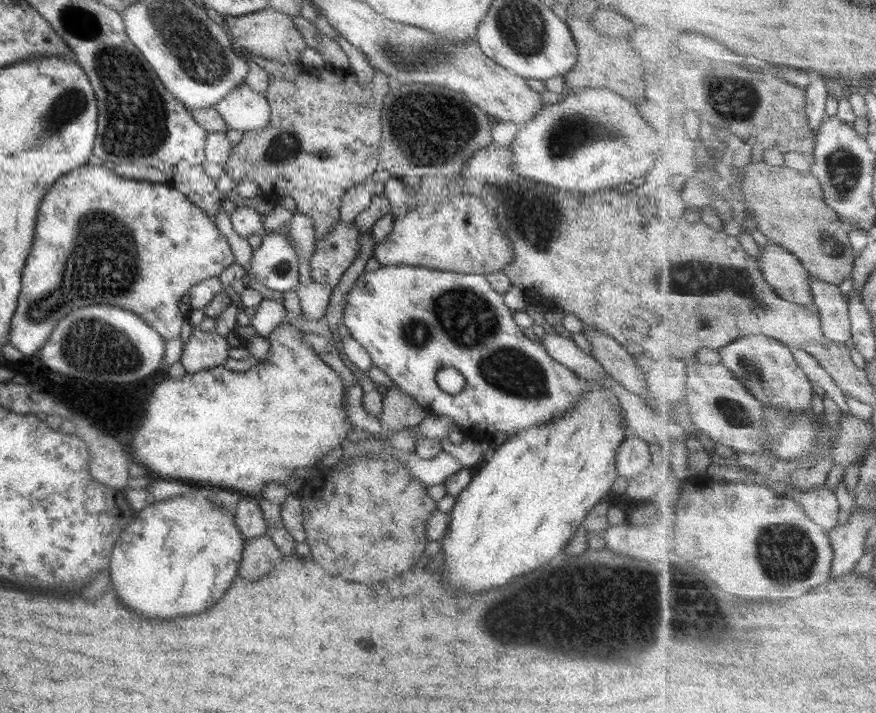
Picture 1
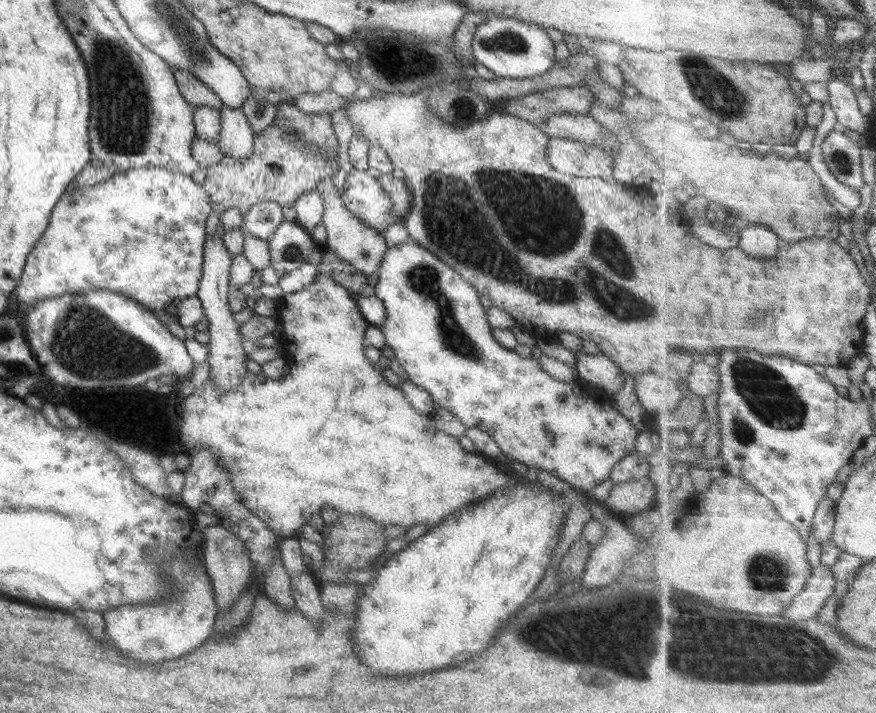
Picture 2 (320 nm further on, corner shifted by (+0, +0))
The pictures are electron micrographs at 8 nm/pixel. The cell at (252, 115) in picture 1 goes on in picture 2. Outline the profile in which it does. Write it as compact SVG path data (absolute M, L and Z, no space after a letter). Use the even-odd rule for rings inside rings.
M222 106L220 112L220 129L216 145L222 156L232 160L245 160L252 153L253 131L247 124L241 107Z

